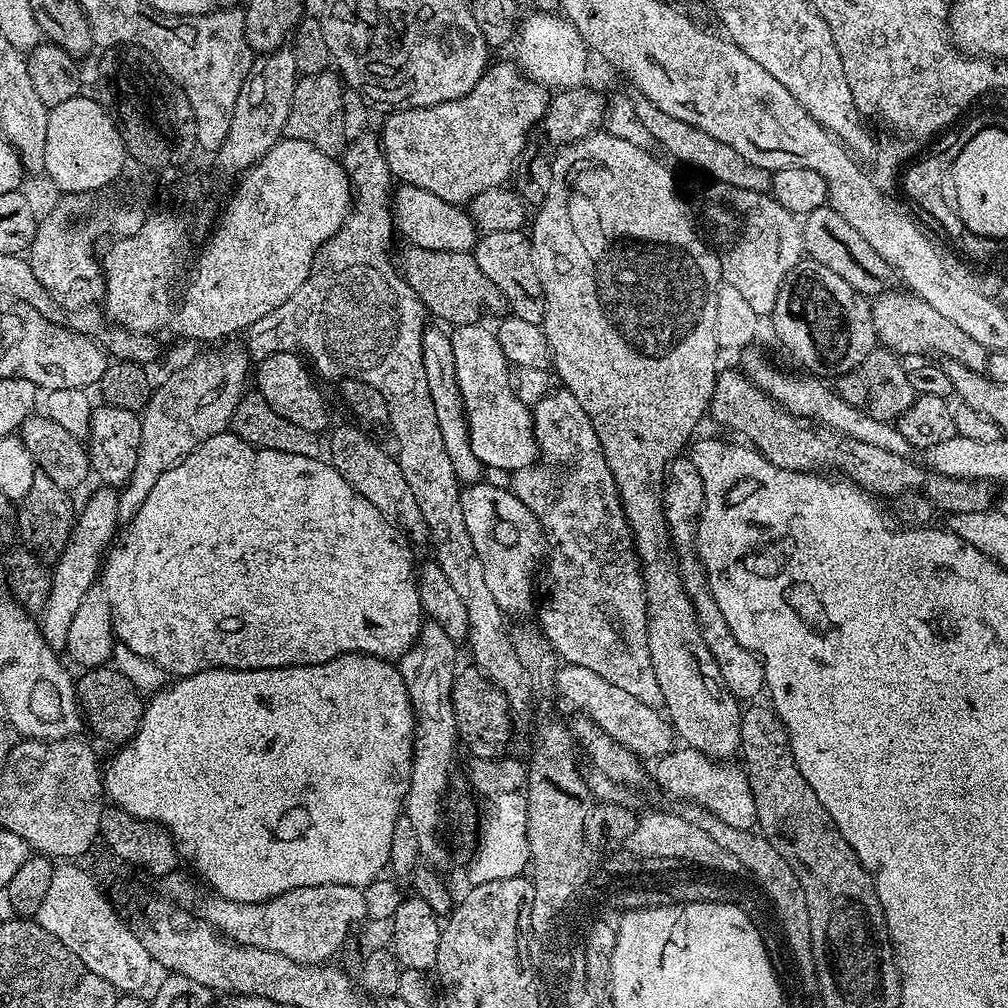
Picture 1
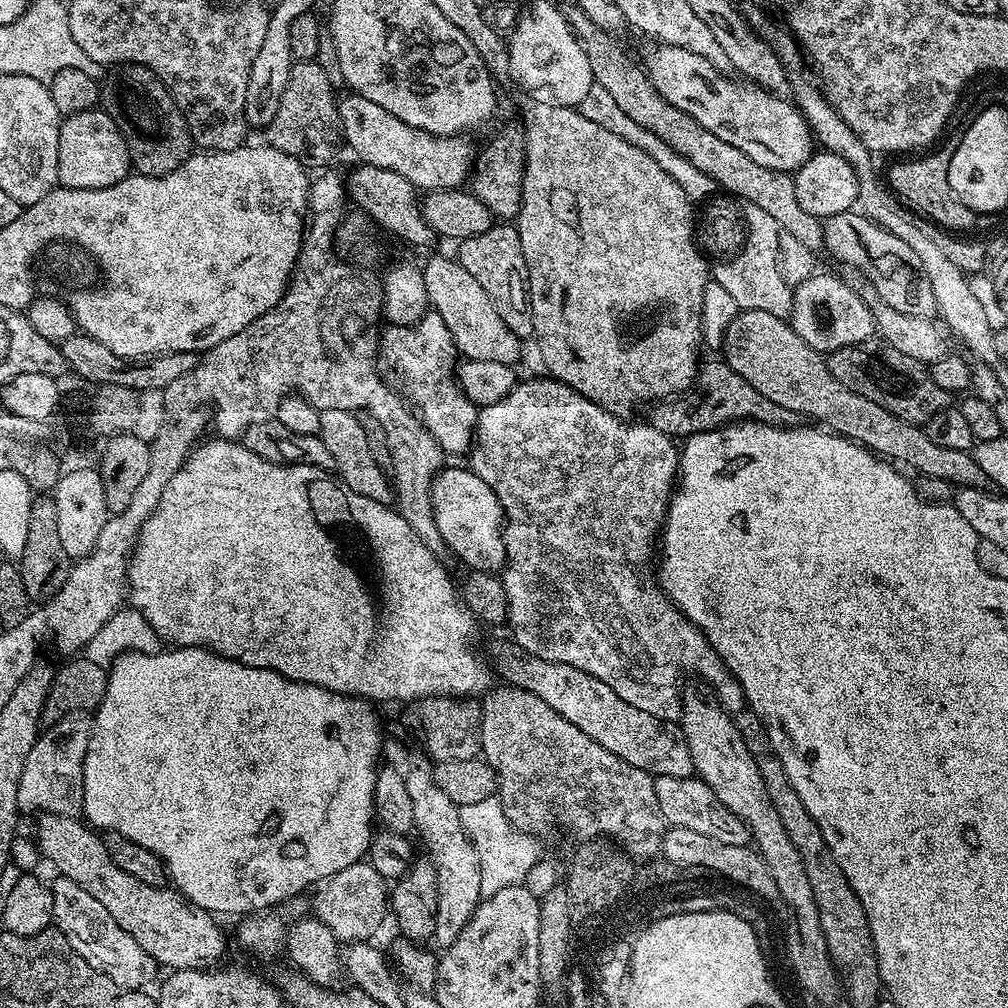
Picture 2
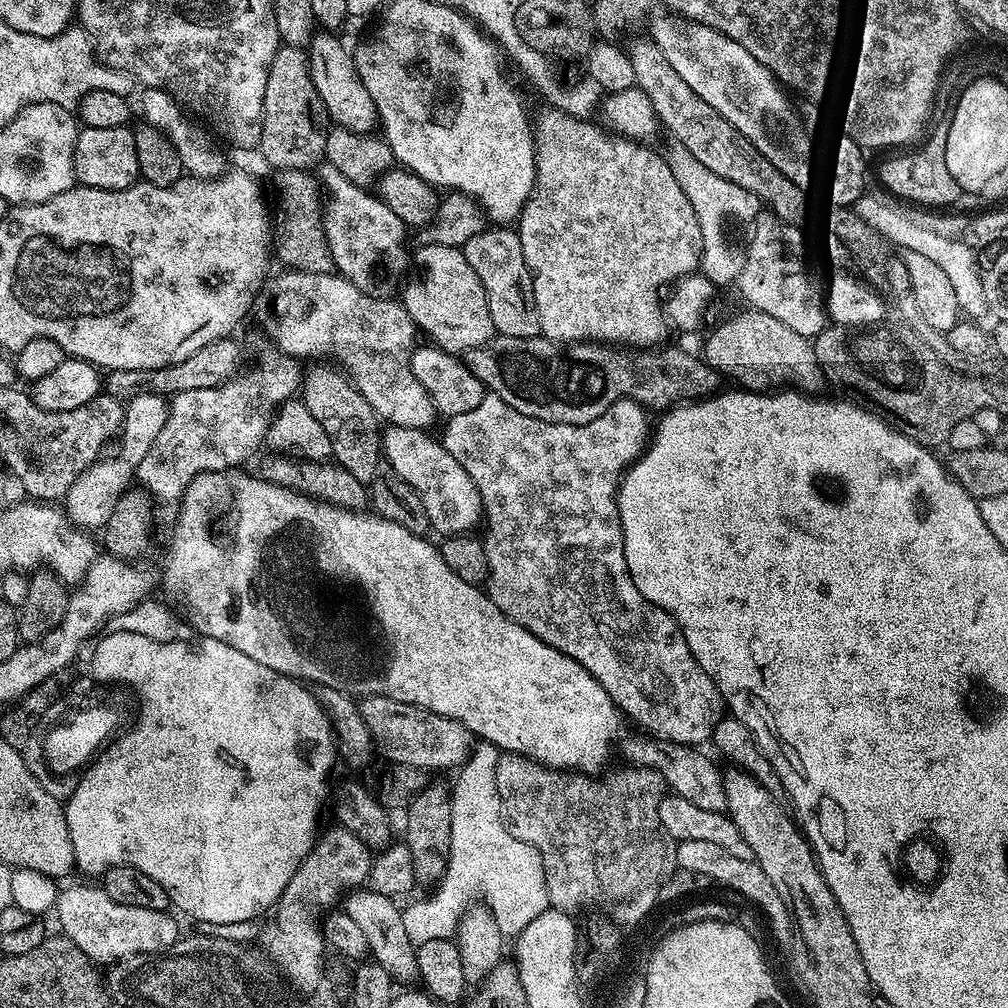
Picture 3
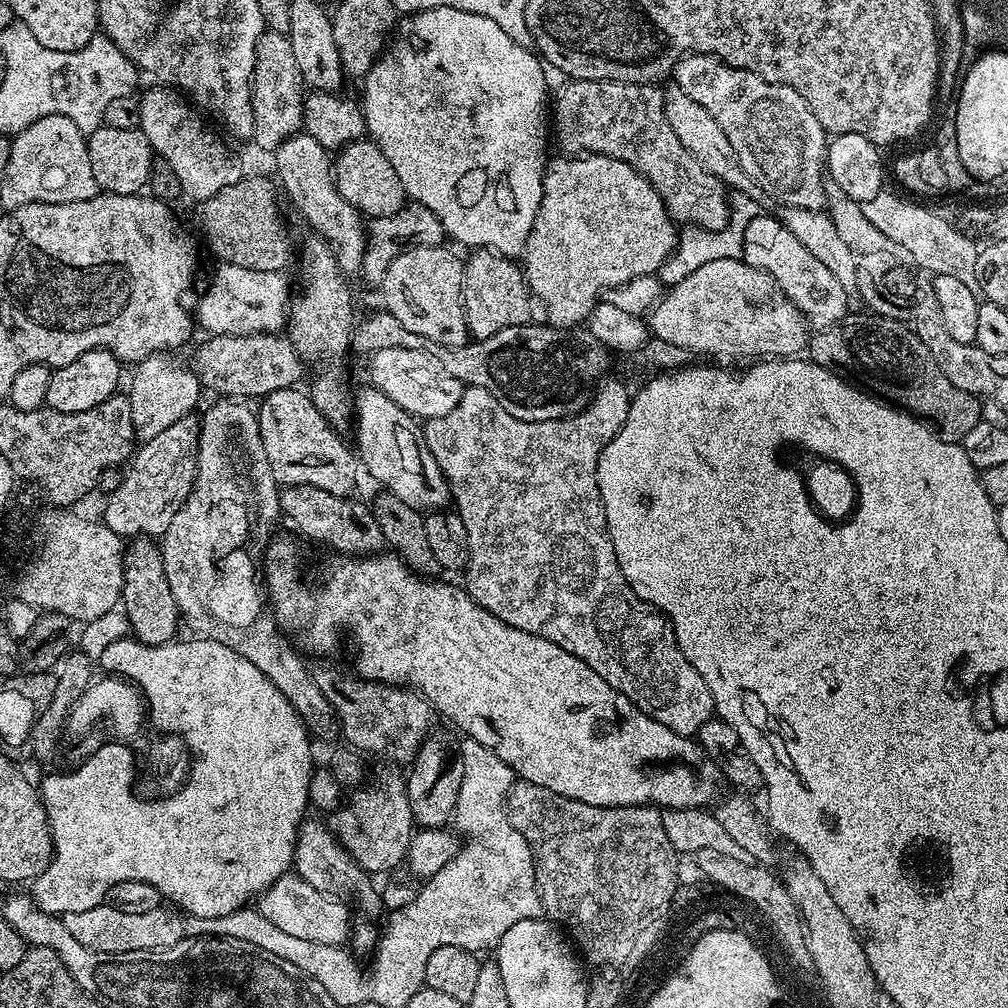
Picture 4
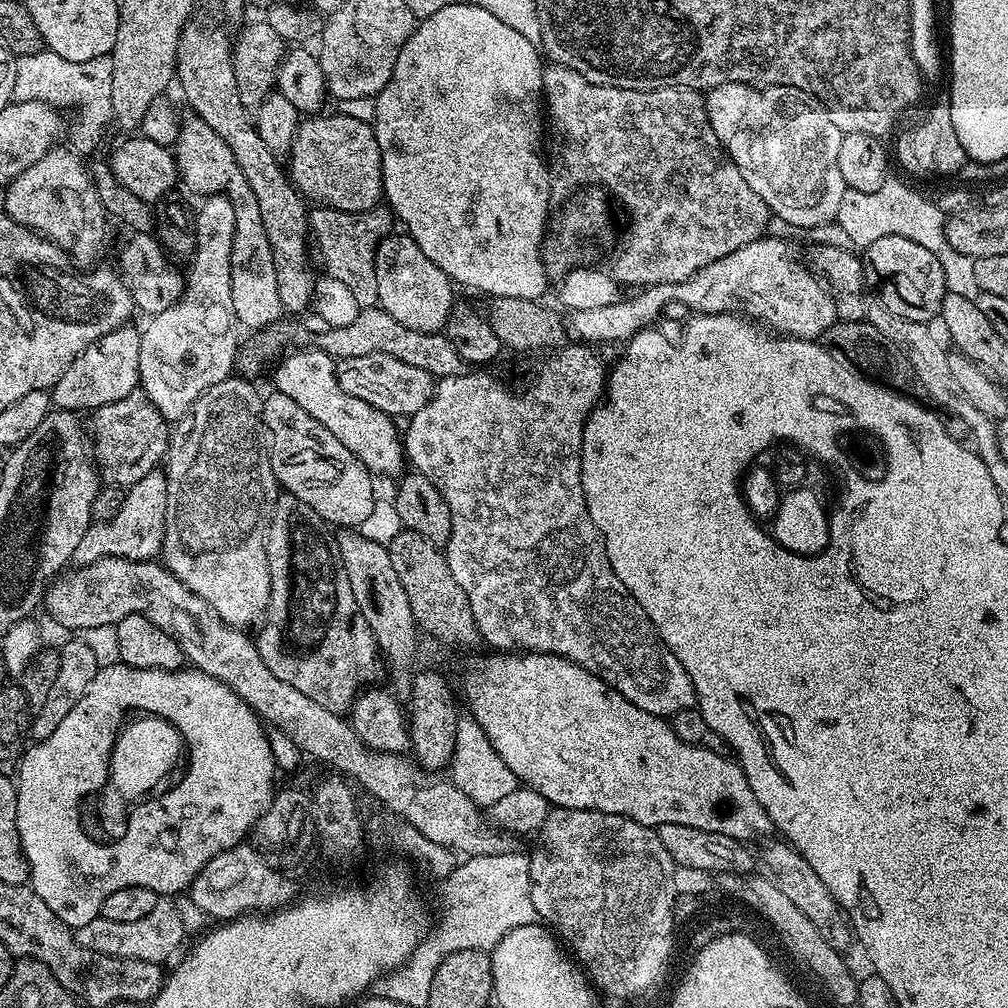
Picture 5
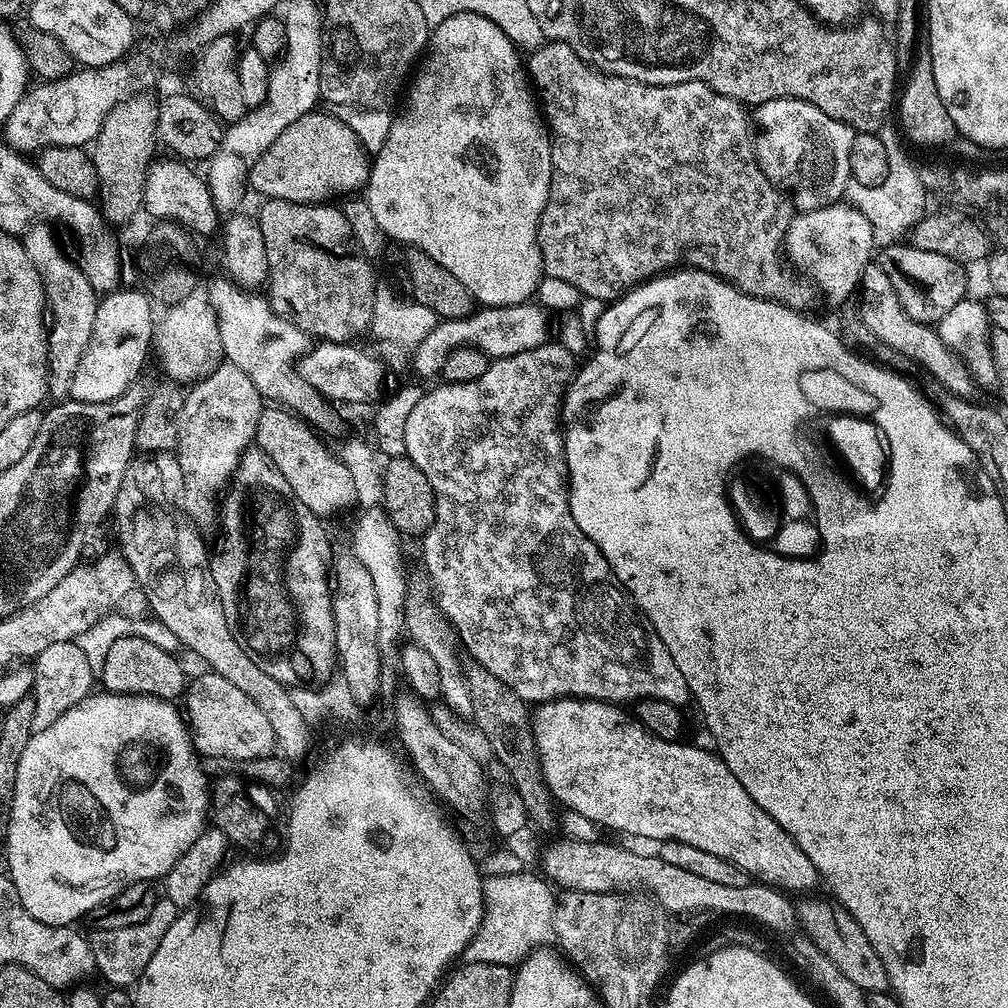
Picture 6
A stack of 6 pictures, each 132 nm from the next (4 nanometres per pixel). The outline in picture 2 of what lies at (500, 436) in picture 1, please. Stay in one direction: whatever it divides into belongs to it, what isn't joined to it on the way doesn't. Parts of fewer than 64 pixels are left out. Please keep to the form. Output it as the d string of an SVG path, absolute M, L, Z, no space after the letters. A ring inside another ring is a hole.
M428 311L426 315L419 321L419 323L415 325L389 325L386 328L386 332L382 332L380 336L380 356L381 359L384 360L387 366L390 368L391 372L394 373L397 384L406 392L405 397L418 408L417 413L421 423L424 428L430 430L430 434L435 438L436 441L439 442L440 448L447 454L452 456L452 454L462 454L465 455L473 445L474 437L475 437L475 421L477 419L478 408L477 405L473 403L472 400L466 398L466 396L461 391L457 381L455 379L450 380L446 377L446 370L455 369L456 361L454 362L454 356L457 357L458 351L456 349L456 343L453 340L453 335L450 334L449 328L446 326L444 322L441 320L441 316L437 312Z

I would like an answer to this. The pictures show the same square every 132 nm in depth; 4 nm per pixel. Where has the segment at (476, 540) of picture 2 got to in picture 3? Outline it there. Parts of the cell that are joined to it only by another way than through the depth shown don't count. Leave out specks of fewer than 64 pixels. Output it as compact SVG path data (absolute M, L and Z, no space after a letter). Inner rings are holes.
M391 425L382 432L382 456L390 462L390 466L401 478L409 484L422 498L422 506L426 506L426 518L431 531L444 532L445 537L459 536L473 531L476 523L480 524L483 513L483 503L480 500L478 487L466 474L466 470L458 464L457 459L449 454L439 439L436 440L427 431L420 428L407 428L406 426Z

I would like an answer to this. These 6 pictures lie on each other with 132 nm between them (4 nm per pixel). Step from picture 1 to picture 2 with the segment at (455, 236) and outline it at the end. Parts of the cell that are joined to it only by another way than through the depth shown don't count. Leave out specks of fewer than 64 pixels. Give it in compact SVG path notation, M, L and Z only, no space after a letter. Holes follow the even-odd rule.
M360 164L353 170L352 177L347 177L346 188L350 193L351 203L364 211L373 225L381 224L386 231L393 232L398 239L405 240L408 244L424 244L428 239L433 239L432 229L420 215L421 197L418 189L406 182L402 174L394 174L394 170L382 170L382 166Z

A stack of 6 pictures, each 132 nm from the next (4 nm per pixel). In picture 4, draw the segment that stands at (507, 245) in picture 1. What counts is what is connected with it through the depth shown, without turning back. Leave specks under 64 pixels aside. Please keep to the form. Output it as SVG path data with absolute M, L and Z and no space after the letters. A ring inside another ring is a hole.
M472 250L467 255L464 260L464 317L468 323L469 337L472 340L485 340L498 334L498 330L529 323L533 319L534 300L521 265L515 259L501 256L495 250Z

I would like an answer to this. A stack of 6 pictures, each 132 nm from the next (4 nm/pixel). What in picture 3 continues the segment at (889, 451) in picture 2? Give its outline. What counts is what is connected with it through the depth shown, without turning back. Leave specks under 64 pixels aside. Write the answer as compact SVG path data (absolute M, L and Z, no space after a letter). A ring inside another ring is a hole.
M745 309L720 323L710 334L702 358L723 377L736 380L745 391L770 392L781 388L803 394L818 394L826 386L821 364L814 354L811 339L795 333L778 318Z

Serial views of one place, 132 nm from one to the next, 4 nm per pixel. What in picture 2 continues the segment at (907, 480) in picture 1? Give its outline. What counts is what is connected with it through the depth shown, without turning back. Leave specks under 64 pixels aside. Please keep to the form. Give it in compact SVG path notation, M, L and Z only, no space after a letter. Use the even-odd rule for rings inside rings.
M723 359L712 360L699 369L694 387L675 398L665 398L653 403L646 416L647 423L662 434L673 438L687 438L694 434L708 432L712 428L723 428L725 424L734 424L737 420L757 420L760 424L792 426L798 416L783 406L770 401L750 386L741 374L736 374Z

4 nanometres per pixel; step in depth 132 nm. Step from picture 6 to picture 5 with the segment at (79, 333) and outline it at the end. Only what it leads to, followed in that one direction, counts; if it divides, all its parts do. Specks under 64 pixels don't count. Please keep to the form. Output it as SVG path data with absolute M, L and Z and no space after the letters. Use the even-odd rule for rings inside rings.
M52 147L42 158L38 158L38 162L34 162L34 166L22 170L18 178L14 178L6 185L3 189L4 208L2 212L14 222L31 228L33 232L39 232L41 236L51 240L63 252L68 253L81 269L88 270L99 261L96 259L100 256L100 243L104 240L106 213L96 193L91 171L86 167L85 161L71 147L60 147Z

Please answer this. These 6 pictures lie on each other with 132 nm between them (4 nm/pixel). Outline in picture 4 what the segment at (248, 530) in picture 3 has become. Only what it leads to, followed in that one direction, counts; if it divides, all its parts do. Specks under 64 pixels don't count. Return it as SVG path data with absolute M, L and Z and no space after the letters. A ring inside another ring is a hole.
M284 536L267 545L264 558L266 580L266 596L270 601L270 615L276 621L277 628L284 636L294 641L297 649L303 650L309 657L329 656L329 661L345 660L351 671L361 680L373 680L379 684L394 684L403 686L411 691L419 692L437 713L440 712L456 728L461 728L467 739L486 746L486 750L494 750L506 766L510 766L519 779L534 782L538 786L546 786L554 794L564 796L568 800L586 802L590 806L603 808L625 808L635 804L655 806L661 810L665 808L704 808L717 799L716 791L722 785L722 777L716 763L701 750L695 739L678 734L662 722L650 718L638 706L634 706L610 682L606 682L582 658L562 650L562 646L554 646L547 638L538 638L534 634L526 634L526 630L518 630L506 622L502 622L490 610L478 606L474 598L463 587L455 588L452 584L443 584L436 578L425 578L417 574L395 554L369 554L366 556L350 556L347 554L336 558L336 561L321 574L320 580L307 580L304 568L300 565L300 552L290 537Z

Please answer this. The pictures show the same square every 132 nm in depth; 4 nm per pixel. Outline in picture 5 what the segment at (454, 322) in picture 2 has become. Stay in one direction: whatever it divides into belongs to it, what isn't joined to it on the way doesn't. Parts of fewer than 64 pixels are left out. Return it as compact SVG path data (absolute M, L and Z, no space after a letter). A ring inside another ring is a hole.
M389 234L376 247L376 298L379 307L390 314L390 318L410 326L410 330L419 332L443 333L448 317L453 315L452 288L454 282L407 234Z

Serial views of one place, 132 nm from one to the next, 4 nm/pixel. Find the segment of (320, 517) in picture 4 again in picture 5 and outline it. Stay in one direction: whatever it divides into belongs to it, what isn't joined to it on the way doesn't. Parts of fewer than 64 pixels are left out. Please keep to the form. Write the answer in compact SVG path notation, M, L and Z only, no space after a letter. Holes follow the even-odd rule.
M348 530L339 537L338 555L346 570L346 578L350 578L350 590L354 590L358 610L362 610L374 634L379 655L385 656L389 666L396 671L395 691L407 693L412 687L410 673L413 671L412 663L416 660L418 629L410 610L410 598L406 598L406 590L402 590L402 581L394 571L394 562L390 562L388 549L383 544L367 540L359 531Z

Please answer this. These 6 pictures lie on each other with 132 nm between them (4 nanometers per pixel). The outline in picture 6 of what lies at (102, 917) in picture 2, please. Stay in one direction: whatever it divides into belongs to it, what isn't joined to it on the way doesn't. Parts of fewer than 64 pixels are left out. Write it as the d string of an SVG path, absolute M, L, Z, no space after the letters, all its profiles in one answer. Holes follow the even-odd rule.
M166 898L157 899L154 910L150 910L150 918L146 922L138 922L138 926L122 926L119 930L95 930L91 933L90 943L94 962L99 975L104 975L105 980L112 988L127 989L135 985L140 975L150 966L150 958L154 958L154 950L158 950L158 942L166 938L166 930L174 926L178 910L174 902Z

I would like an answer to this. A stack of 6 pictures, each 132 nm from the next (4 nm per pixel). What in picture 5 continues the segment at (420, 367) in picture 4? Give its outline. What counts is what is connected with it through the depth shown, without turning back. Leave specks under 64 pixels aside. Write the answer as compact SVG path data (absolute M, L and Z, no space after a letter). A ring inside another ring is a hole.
M362 354L362 358L341 360L336 365L336 377L346 394L354 394L354 398L370 402L370 406L393 418L411 418L415 412L422 410L422 406L426 406L426 402L430 402L434 391L432 375L426 370L418 370L418 366L390 358L390 354Z

